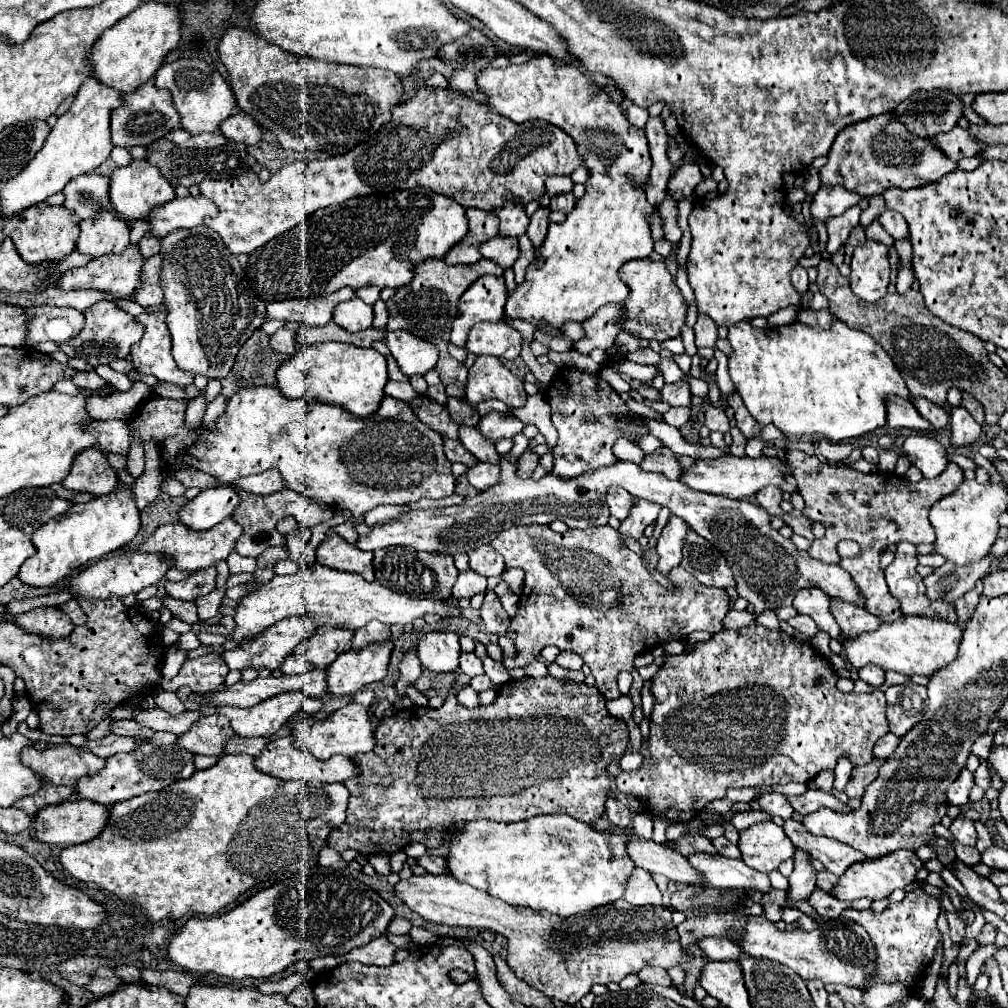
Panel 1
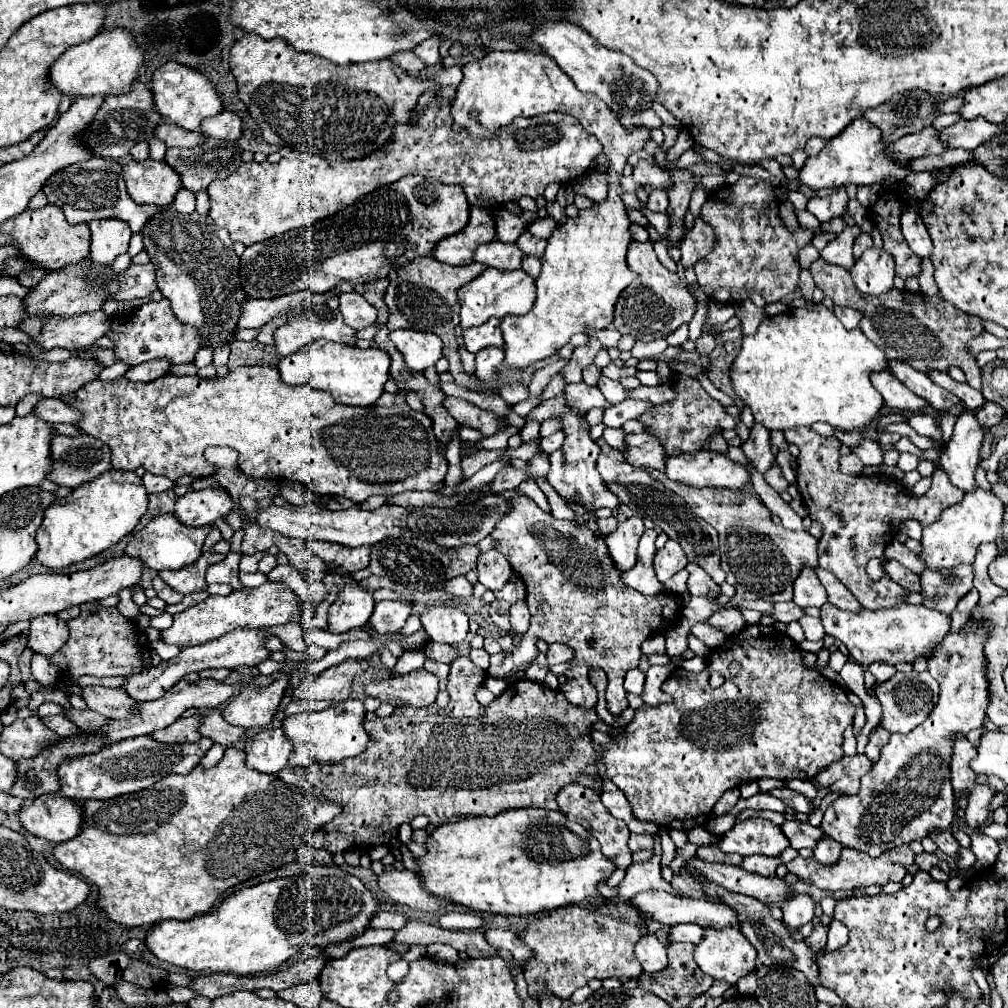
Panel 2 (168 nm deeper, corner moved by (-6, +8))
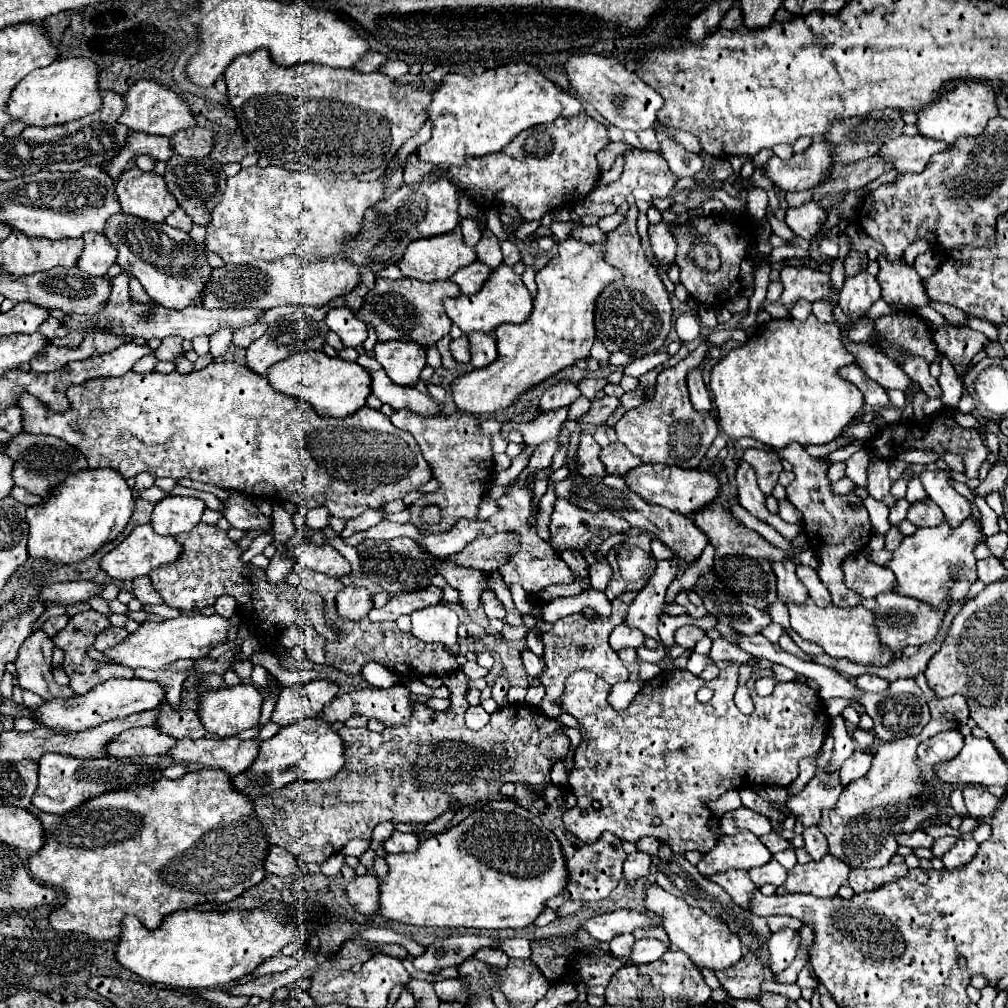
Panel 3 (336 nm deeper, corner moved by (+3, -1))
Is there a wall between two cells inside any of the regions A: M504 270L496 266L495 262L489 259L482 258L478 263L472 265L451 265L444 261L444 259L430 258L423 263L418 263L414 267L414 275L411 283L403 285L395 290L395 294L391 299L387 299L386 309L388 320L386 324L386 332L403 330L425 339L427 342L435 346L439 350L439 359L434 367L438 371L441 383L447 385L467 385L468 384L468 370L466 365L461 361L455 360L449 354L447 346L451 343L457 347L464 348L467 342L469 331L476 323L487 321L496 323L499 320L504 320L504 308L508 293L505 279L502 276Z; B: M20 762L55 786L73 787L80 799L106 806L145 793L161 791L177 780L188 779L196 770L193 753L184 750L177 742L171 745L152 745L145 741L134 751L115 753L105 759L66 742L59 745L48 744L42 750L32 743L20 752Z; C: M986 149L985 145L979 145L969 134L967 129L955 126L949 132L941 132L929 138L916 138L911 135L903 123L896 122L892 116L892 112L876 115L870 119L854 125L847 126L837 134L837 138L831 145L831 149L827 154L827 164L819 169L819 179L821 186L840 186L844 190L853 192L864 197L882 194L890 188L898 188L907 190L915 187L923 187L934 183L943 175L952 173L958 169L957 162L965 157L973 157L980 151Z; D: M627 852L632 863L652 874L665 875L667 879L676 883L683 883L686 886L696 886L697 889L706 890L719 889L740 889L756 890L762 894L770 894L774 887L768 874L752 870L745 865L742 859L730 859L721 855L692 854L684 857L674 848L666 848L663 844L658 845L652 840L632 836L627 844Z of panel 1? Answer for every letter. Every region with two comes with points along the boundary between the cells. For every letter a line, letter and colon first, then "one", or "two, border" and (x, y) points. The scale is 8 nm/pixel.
A: two, border (502, 276), (479, 276), (460, 295), (456, 316), (452, 321), (450, 342)
B: two, border (105, 759), (99, 770), (93, 774), (81, 776), (74, 784), (74, 788)
C: two, border (928, 139), (942, 151), (956, 162)
D: two, border (688, 857), (688, 861), (701, 873), (706, 887)

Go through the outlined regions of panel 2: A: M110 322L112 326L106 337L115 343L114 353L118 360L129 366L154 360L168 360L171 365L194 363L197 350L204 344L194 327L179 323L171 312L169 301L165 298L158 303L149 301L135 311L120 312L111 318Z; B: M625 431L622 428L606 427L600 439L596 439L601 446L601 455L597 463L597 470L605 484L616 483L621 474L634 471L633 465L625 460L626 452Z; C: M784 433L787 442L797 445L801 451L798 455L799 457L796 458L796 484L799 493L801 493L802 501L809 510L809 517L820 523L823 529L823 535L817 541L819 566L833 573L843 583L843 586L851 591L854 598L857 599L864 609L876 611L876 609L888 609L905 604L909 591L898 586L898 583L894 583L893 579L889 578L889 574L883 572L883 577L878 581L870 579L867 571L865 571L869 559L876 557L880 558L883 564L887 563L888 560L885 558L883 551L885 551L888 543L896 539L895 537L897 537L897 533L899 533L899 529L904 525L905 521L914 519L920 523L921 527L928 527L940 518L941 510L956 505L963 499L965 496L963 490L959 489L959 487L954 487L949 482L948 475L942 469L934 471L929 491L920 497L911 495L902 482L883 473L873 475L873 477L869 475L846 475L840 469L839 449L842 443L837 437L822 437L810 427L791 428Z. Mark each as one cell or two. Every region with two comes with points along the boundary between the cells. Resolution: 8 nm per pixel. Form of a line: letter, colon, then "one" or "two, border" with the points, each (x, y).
A: one
B: two, border (602, 435), (605, 441), (623, 454)
C: one

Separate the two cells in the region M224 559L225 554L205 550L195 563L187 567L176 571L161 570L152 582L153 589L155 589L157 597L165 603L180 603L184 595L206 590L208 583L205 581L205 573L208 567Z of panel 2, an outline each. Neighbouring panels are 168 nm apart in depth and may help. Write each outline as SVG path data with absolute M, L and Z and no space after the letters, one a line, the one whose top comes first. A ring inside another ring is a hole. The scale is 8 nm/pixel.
M205 550L201 557L195 561L195 563L177 569L176 571L165 569L158 573L160 579L163 579L169 587L172 587L175 591L188 595L189 593L204 591L208 587L208 583L205 581L205 573L208 567L219 563L225 559L225 554L213 553L209 550Z
M159 576L154 578L152 582L153 589L155 589L157 597L165 601L167 604L176 604L180 603L183 599L183 594L175 591L172 587L169 587L163 579L160 579Z

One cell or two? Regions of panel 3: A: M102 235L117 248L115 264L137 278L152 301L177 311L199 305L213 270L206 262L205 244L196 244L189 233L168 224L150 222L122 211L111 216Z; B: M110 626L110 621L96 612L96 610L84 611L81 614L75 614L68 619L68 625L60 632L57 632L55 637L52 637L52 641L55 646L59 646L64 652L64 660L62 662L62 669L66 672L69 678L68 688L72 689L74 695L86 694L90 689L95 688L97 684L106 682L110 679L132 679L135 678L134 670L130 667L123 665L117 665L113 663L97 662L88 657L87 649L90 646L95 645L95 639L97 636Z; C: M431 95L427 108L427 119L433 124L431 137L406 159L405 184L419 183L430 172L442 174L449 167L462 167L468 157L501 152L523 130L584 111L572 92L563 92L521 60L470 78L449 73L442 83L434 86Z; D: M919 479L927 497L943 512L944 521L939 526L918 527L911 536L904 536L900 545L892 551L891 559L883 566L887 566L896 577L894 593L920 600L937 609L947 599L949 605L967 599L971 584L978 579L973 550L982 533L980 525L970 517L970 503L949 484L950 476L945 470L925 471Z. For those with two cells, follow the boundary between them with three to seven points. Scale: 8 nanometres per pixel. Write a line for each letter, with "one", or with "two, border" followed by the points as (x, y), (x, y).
A: one
B: one
C: two, border (415, 153), (421, 161), (433, 166), (441, 166), (444, 169)
D: two, border (969, 517), (966, 517), (955, 527), (951, 527), (944, 521)

